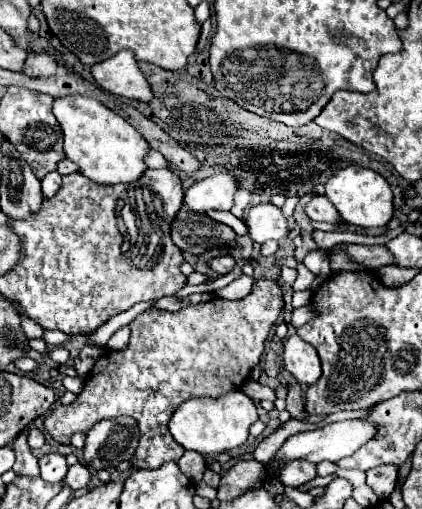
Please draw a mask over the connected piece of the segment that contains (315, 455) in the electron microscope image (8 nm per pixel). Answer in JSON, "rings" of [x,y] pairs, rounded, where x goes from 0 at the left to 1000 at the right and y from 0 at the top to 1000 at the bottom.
{"rings":[[[839,823],[839,827],[806,827],[806,831],[782,831],[768,835],[758,843],[739,843],[739,847],[720,847],[720,851],[701,851],[692,855],[668,878],[664,886],[630,910],[630,921],[640,933],[664,933],[664,921],[692,906],[692,902],[725,902],[739,910],[758,910],[758,906],[801,906],[810,898],[834,894],[839,886],[848,886],[867,866],[877,866],[891,855],[896,839],[877,827],[858,827],[858,823]]]}

